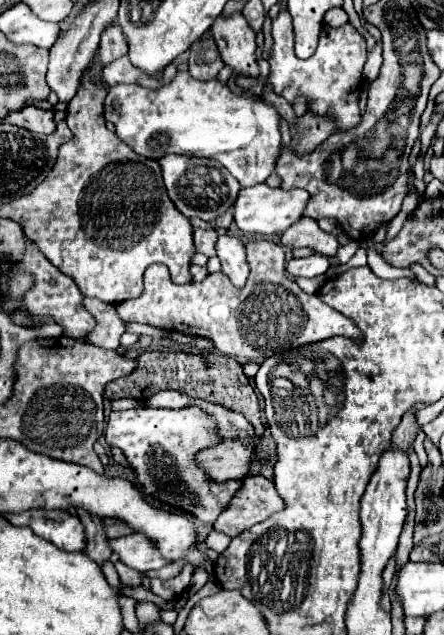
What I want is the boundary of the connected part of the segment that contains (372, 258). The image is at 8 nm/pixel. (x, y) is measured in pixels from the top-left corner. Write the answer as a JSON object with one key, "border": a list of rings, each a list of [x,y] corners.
{"border":[[[359,242],[359,246],[363,246],[367,250],[367,266],[373,270],[373,274],[377,274],[379,278],[385,278],[385,280],[397,280],[397,278],[409,278],[411,282],[417,282],[417,276],[407,268],[407,270],[401,270],[401,268],[393,268],[389,266],[379,254],[375,248],[369,248],[365,242]]]}

